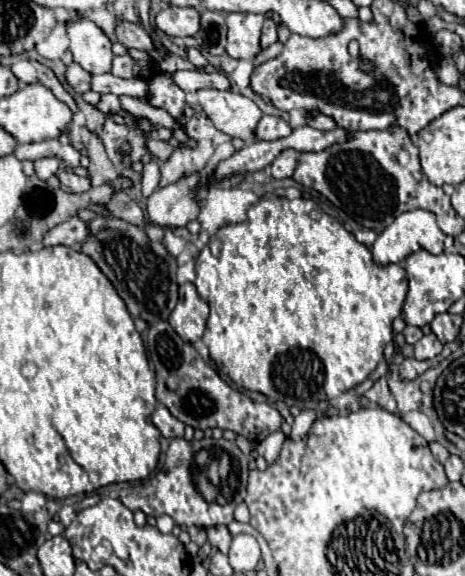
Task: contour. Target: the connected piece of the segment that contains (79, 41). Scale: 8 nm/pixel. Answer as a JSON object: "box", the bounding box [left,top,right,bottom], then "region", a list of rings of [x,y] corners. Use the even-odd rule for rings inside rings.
{"box":[67,19,111,73],"region":[[[77,19],[67,23],[69,51],[73,53],[75,63],[79,63],[89,73],[109,73],[111,71],[111,41],[89,19]]]}

